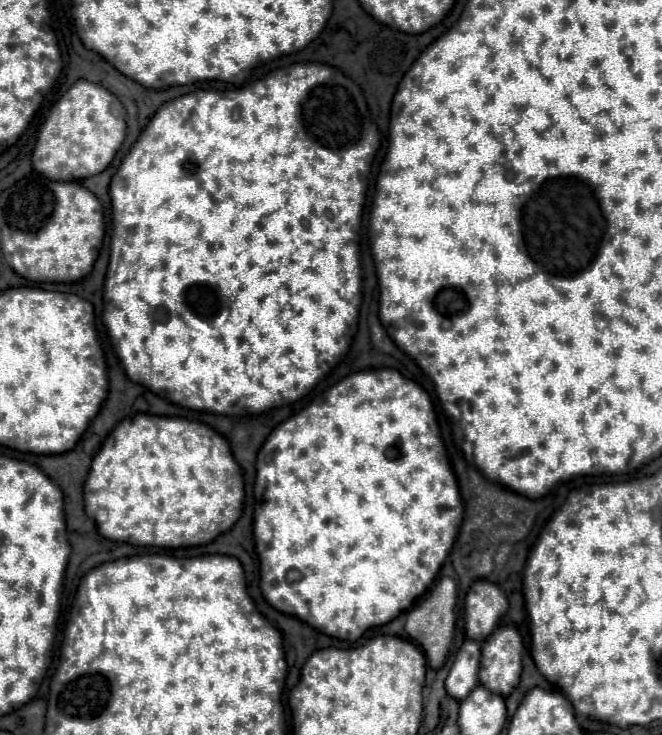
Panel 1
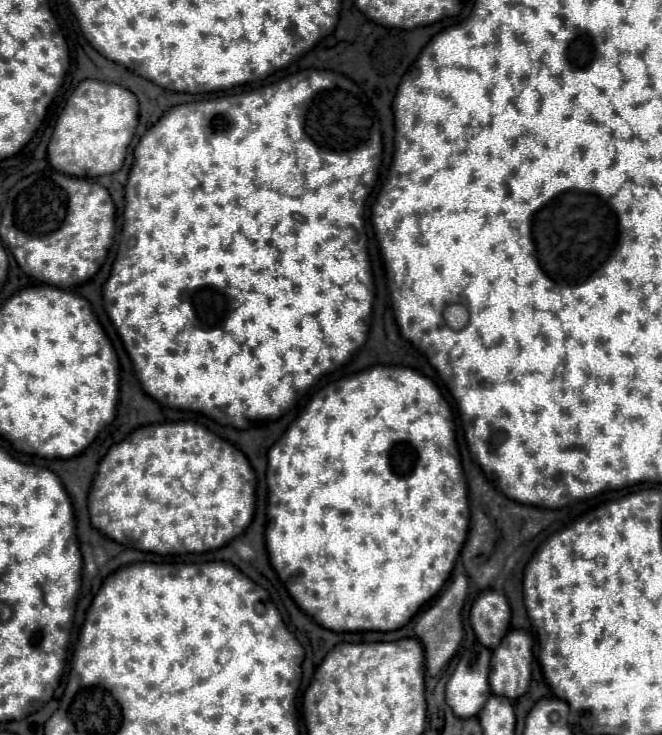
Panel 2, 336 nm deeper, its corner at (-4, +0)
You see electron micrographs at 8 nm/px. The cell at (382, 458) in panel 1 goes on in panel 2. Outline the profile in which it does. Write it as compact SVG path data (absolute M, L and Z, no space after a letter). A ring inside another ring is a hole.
M377 365L330 383L313 396L305 410L288 427L286 434L268 452L268 524L266 524L266 548L270 564L278 578L284 582L296 604L310 614L320 626L332 632L364 632L364 630L396 630L402 628L426 603L436 599L449 580L468 534L468 498L466 480L460 466L458 448L452 434L452 412L448 402L438 392L436 384L404 366Z

